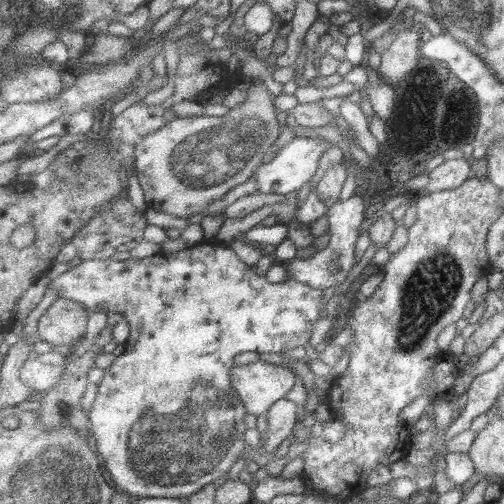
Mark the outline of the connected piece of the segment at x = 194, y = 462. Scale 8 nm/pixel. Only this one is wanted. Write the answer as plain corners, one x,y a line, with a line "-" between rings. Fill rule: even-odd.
213,237
181,251
159,252
145,258
85,260
48,281
48,289
55,290
59,298
81,302
90,312
97,312
105,308
107,311
121,313
126,317
130,326
129,336
124,343
125,351
105,369
104,376
97,384
97,395
90,412
93,424
92,439
106,462
105,468
109,472
111,480
118,486
118,490
127,494
131,499
136,497
186,499
201,491
207,484
223,478
235,466
235,462
243,457
248,450
247,440
245,440
245,432
248,428
246,422
248,410
232,381
232,370
236,368
235,356
247,351
275,352
284,355
287,350
305,346
311,340
311,336
316,334
315,330
321,326
323,297
327,296
323,289
313,288
297,279
287,278
283,282
273,283
269,282
267,278
261,278
253,266
245,264
237,256
237,252
230,247
230,242
219,241

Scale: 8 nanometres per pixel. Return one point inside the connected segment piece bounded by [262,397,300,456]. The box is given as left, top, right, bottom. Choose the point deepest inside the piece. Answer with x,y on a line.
282,418

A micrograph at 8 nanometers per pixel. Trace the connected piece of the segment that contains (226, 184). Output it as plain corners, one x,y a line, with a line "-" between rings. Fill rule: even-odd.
254,79
253,88
247,93
245,101
229,109
229,112
221,117
208,117
207,115
178,116
160,128
157,132
149,134
141,139
135,147
134,162
135,174
143,188
145,201
151,208
157,208
164,213
181,218
189,218
193,214
202,212
215,200
225,196
235,186
241,186
243,182
249,182
249,178
257,175
262,162
269,158
270,150
277,138
281,138
281,124
277,122
275,112
275,97
267,91
265,84
259,86
261,81

